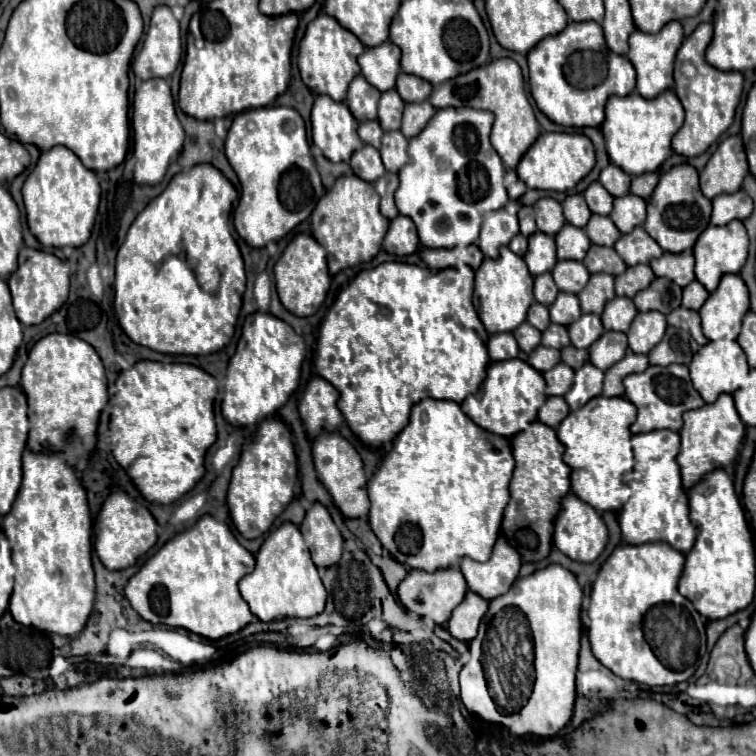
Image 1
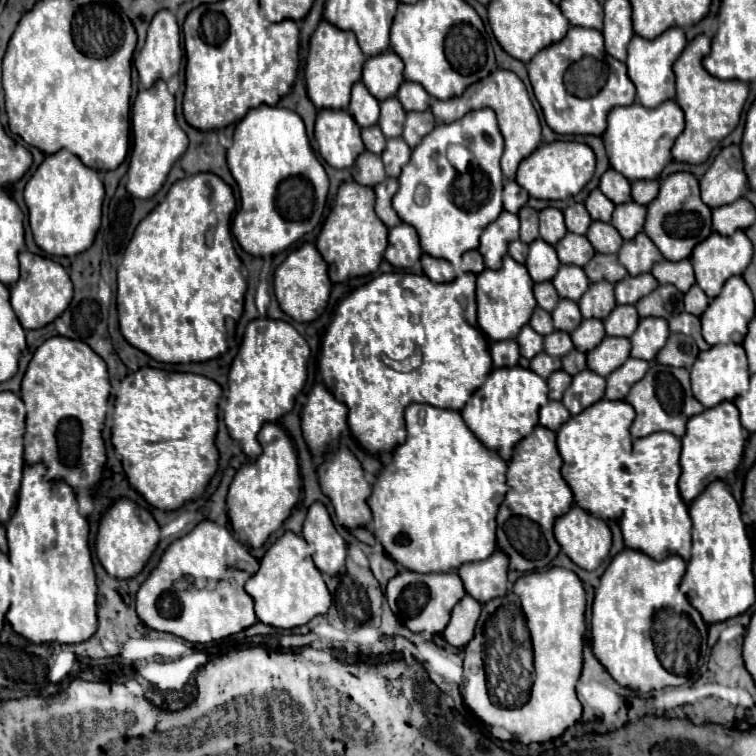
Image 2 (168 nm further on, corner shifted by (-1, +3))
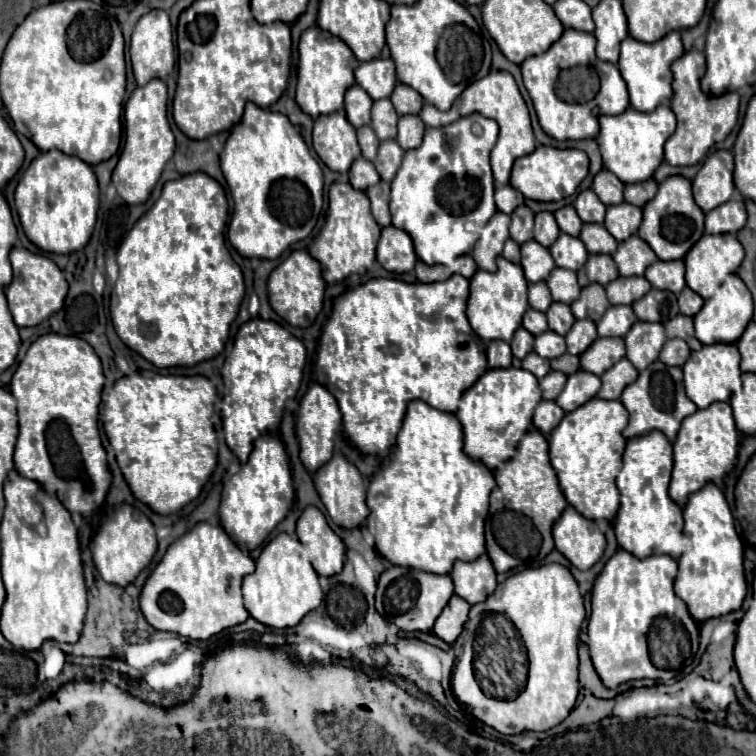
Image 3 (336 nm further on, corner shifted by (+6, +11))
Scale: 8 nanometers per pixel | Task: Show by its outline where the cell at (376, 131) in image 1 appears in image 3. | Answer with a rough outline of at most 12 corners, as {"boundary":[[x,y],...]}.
{"boundary":[[370,126],[358,128],[362,156],[376,158],[380,140]]}

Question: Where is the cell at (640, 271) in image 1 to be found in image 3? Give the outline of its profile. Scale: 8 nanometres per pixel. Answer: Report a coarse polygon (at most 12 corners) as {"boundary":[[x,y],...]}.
{"boundary":[[644,276],[606,286],[610,304],[632,304],[652,284]]}

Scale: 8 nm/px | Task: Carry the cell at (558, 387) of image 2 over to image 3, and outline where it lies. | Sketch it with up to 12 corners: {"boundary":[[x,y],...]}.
{"boundary":[[548,372],[540,380],[542,398],[554,400],[566,384],[564,372]]}

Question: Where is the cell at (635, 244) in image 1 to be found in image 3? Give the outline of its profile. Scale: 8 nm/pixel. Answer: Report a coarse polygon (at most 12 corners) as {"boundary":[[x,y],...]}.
{"boundary":[[638,234],[620,242],[612,258],[620,276],[642,276],[658,260]]}

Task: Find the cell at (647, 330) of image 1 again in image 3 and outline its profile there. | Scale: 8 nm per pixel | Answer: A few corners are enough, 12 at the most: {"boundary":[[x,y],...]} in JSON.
{"boundary":[[638,320],[624,336],[626,358],[644,370],[666,342],[660,322]]}

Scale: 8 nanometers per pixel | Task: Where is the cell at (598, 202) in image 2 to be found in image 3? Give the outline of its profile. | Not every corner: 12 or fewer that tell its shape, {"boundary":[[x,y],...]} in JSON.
{"boundary":[[592,188],[578,194],[582,222],[604,222],[606,204]]}

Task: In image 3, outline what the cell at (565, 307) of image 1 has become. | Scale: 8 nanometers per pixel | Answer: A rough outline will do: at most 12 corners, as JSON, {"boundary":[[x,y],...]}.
{"boundary":[[552,302],[548,326],[562,336],[574,324],[568,304]]}

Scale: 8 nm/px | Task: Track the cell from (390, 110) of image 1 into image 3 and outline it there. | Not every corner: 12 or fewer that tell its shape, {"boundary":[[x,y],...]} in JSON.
{"boundary":[[390,98],[372,106],[372,130],[380,140],[396,138],[398,112]]}

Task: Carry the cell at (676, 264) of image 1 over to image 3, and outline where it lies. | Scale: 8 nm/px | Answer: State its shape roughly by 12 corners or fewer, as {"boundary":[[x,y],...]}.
{"boundary":[[656,260],[644,276],[676,294],[686,286],[684,262]]}

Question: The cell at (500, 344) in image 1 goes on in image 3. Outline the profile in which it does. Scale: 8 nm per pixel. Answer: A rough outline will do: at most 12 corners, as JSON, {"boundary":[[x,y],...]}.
{"boundary":[[488,342],[490,368],[508,368],[512,360],[510,344]]}

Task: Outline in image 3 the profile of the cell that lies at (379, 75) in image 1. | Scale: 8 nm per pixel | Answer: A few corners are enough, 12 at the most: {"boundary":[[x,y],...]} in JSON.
{"boundary":[[392,58],[360,62],[356,82],[372,100],[390,96],[396,86]]}

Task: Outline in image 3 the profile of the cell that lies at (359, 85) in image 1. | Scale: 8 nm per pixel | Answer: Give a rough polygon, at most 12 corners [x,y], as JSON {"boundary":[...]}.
{"boundary":[[348,88],[344,110],[354,128],[370,124],[372,98]]}

